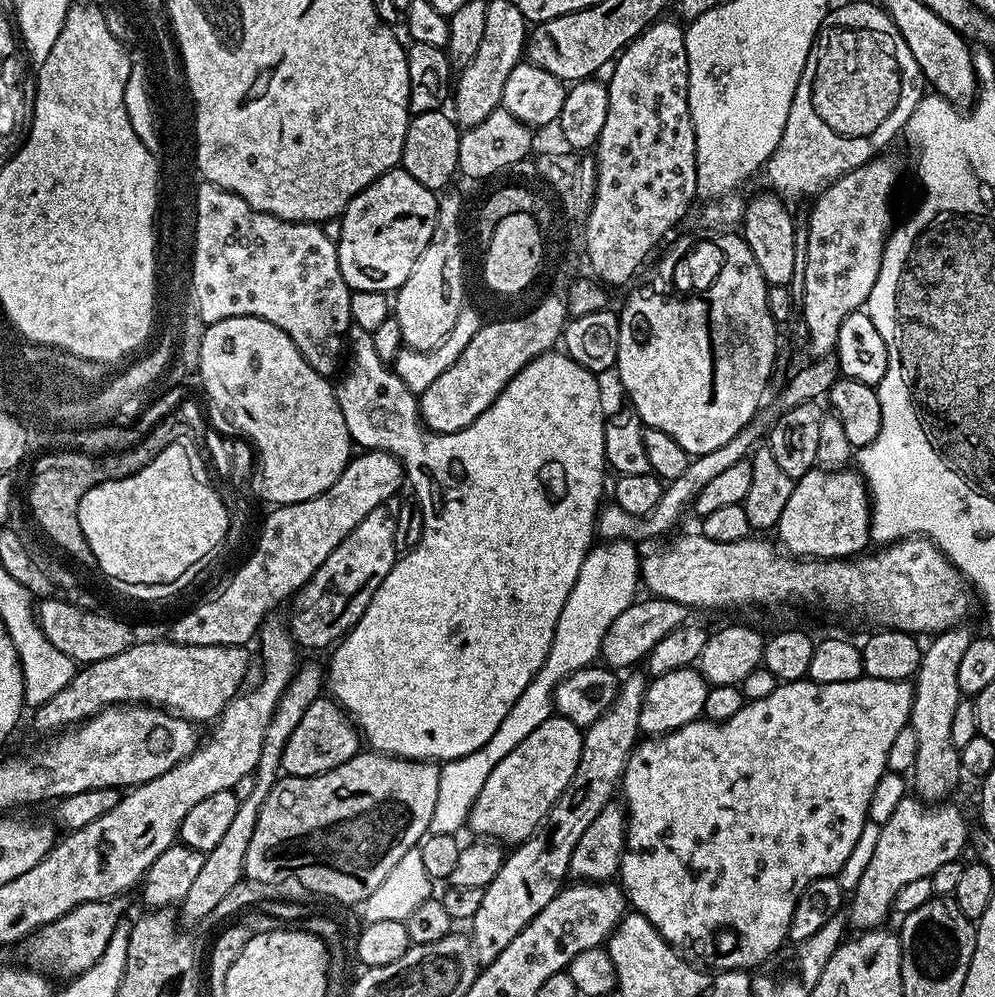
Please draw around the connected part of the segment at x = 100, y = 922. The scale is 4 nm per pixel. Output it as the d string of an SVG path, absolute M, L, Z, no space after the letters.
M95 900L74 906L58 919L43 924L24 937L19 945L20 952L24 955L23 963L52 978L81 976L86 970L90 970L90 966L94 966L94 962L98 962L98 958L102 958L102 950L110 946L110 938L120 923L120 908L112 900Z

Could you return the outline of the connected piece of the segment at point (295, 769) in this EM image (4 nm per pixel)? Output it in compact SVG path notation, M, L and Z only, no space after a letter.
M321 698L302 714L302 722L290 734L286 750L282 750L280 767L284 776L317 776L334 770L334 766L342 766L342 762L350 762L361 748L362 736L352 717L335 700Z

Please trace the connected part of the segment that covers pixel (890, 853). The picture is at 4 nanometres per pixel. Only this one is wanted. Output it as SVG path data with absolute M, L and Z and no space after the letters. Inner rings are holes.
M908 794L894 814L880 825L878 843L874 845L874 855L858 878L858 886L851 889L850 899L846 904L849 925L856 930L871 930L885 923L888 912L893 911L896 895L902 886L915 882L923 876L932 877L938 866L954 862L963 857L965 848L970 844L970 827L964 812L952 802L940 802L935 806L926 806L925 801Z

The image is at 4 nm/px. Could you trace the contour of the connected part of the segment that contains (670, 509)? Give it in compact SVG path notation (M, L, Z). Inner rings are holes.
M761 410L757 412L751 424L738 430L738 434L734 434L734 438L730 438L730 442L726 442L726 446L718 446L718 450L710 450L710 454L702 454L689 459L686 471L677 480L671 481L665 487L662 498L658 498L658 506L654 506L654 510L650 510L650 514L645 516L626 514L626 510L622 510L614 502L609 503L609 508L608 505L601 507L596 517L596 530L599 539L604 542L609 540L641 542L640 540L648 540L651 536L660 536L663 532L670 531L684 510L693 505L696 495L702 490L702 486L706 486L706 482L711 482L714 477L722 474L729 466L734 466L734 462L745 459L767 437L773 419L773 413L770 414L767 410Z

